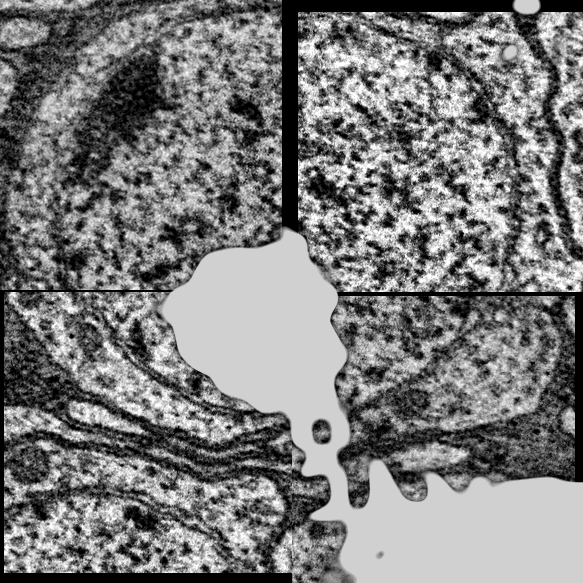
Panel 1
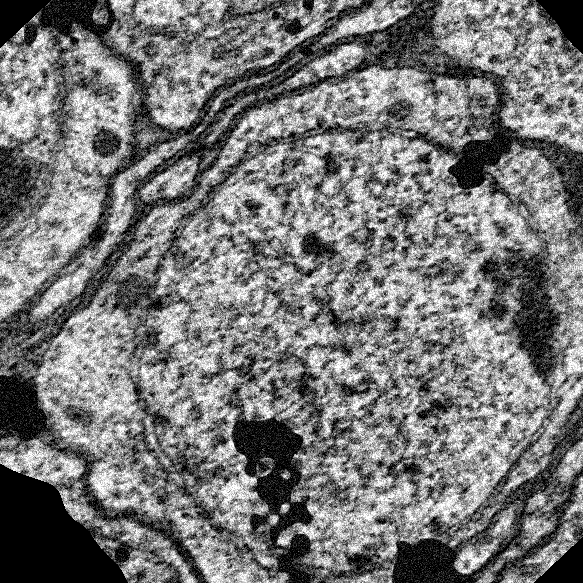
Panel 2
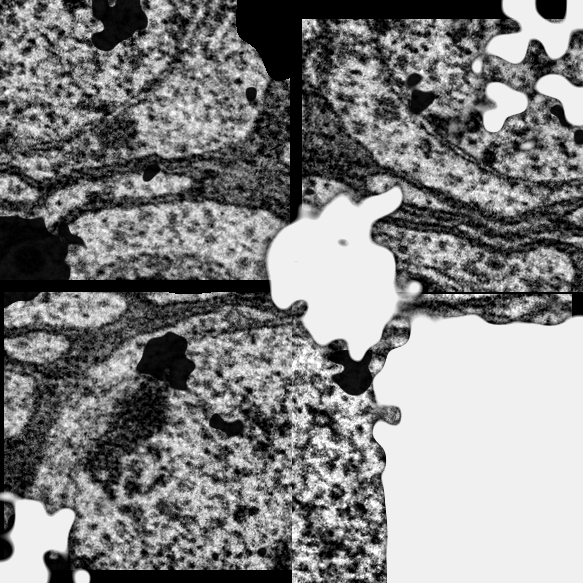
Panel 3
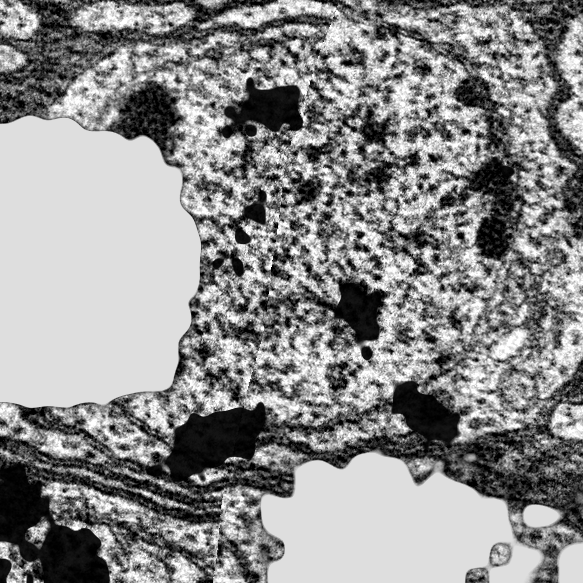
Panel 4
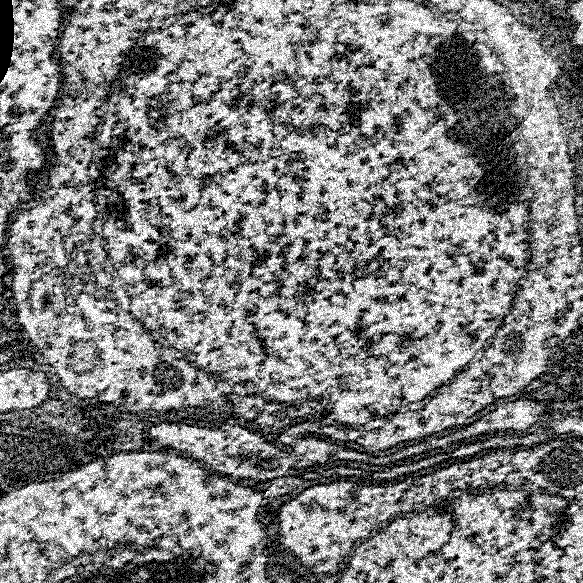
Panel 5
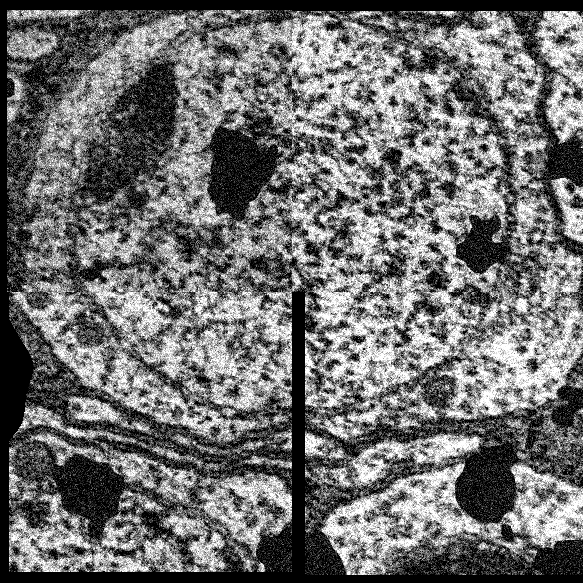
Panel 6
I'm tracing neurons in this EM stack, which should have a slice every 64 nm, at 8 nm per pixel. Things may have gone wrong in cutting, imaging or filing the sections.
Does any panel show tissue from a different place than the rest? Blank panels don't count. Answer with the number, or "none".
none

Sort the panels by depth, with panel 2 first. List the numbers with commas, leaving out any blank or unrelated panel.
2, 3, 1, 6, 5, 4

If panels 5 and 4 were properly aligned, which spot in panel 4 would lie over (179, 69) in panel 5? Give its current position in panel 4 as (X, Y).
(432, 98)

